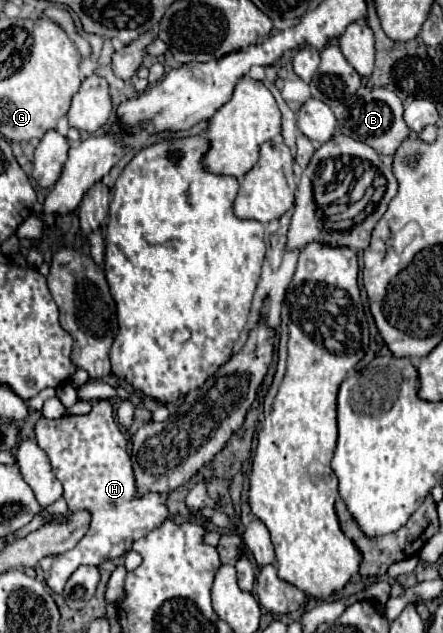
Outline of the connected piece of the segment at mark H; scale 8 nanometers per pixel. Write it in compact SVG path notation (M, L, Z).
M95 400L91 412L85 416L67 414L57 420L39 418L35 436L39 446L47 452L57 480L63 484L63 498L69 514L79 510L87 510L91 514L91 526L75 548L47 556L39 562L49 588L61 592L77 566L101 566L107 560L121 558L127 550L131 550L135 540L161 526L169 512L161 494L151 492L139 498L133 476L133 460L127 454L127 436L115 418L111 402Z

